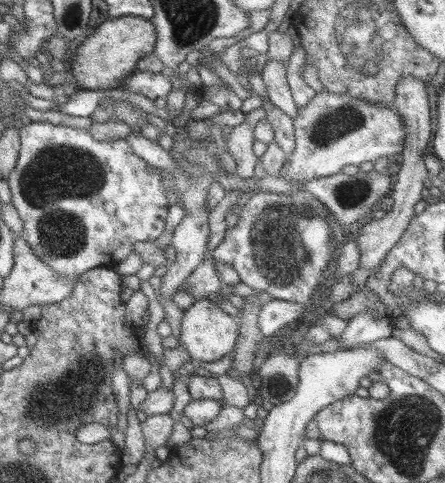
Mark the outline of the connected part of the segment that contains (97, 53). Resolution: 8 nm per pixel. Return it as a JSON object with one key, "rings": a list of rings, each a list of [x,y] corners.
{"rings":[[[123,16],[107,18],[77,42],[69,72],[77,90],[119,89],[119,82],[136,71],[137,61],[152,52],[157,36],[147,18]]]}

